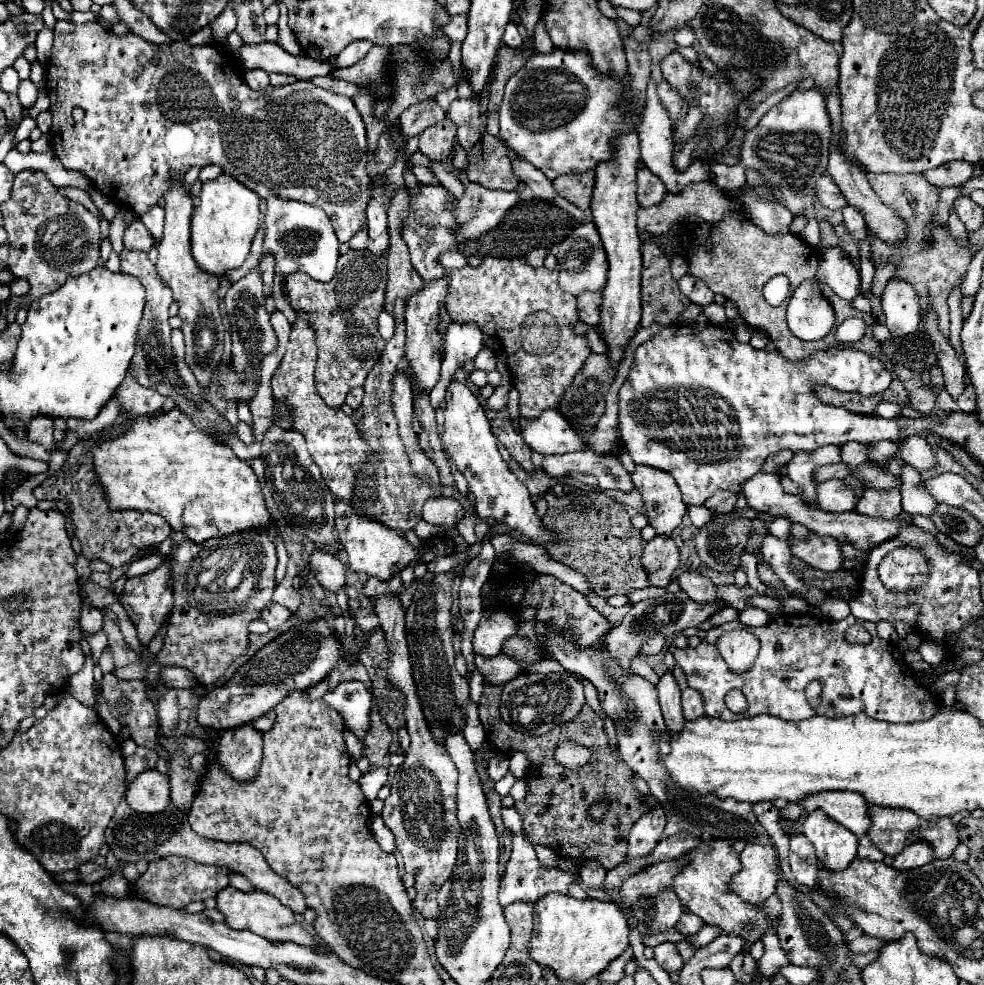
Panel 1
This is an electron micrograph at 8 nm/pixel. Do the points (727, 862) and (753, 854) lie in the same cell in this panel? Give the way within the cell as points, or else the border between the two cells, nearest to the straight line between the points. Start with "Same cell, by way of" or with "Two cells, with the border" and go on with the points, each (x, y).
Two cells, with the border (739, 855), (741, 869), (736, 874), (733, 874), (728, 889), (730, 893), (736, 893), (745, 902), (760, 907)

